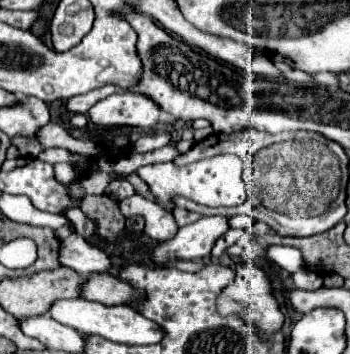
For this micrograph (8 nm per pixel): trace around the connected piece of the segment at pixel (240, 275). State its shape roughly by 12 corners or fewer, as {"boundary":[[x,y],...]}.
{"boundary":[[255,264],[235,266],[219,296],[221,314],[241,314],[263,332],[277,332],[283,314]]}

